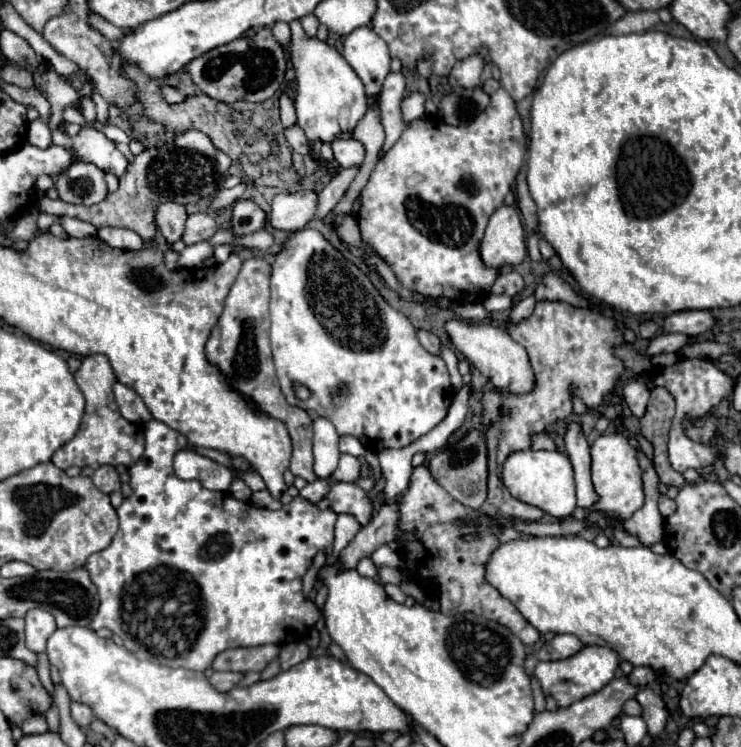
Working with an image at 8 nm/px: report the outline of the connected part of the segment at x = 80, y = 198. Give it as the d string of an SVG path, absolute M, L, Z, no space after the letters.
M75 162L59 174L57 180L59 198L71 204L97 204L107 196L105 172L95 164Z

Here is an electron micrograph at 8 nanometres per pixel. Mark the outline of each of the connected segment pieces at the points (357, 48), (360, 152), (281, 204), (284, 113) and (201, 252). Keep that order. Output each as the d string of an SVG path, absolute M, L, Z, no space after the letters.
M369 26L357 28L345 38L343 56L361 78L365 94L379 96L391 64L387 44Z
M335 140L333 142L333 156L341 168L359 166L365 158L365 148L357 140Z
M299 190L295 194L279 194L271 202L269 224L273 228L295 232L305 228L305 224L317 212L317 192L315 190Z
M287 88L279 94L279 104L281 104L281 122L283 122L283 126L285 126L285 128L287 128L287 126L293 126L295 120L297 120L297 116L295 116L293 100L291 100L291 96L287 94Z
M197 242L193 246L187 246L181 252L181 258L179 258L177 266L181 266L181 268L197 268L211 256L213 256L213 246L205 244L205 242Z

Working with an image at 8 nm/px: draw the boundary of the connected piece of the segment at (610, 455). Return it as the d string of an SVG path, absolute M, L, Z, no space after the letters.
M617 432L603 434L593 442L591 458L593 458L593 462L591 462L591 480L593 480L593 488L595 488L599 500L595 502L595 506L591 506L587 510L577 508L573 512L573 516L575 518L585 518L591 512L607 512L607 514L615 514L621 520L629 518L635 510L639 510L643 506L641 470L639 470L639 464L637 464L635 448L631 448L627 438L617 434Z

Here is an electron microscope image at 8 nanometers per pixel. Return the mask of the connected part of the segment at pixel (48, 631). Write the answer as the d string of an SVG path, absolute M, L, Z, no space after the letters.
M29 610L25 616L25 636L27 636L27 648L33 652L43 652L47 638L55 632L55 618L41 610Z

